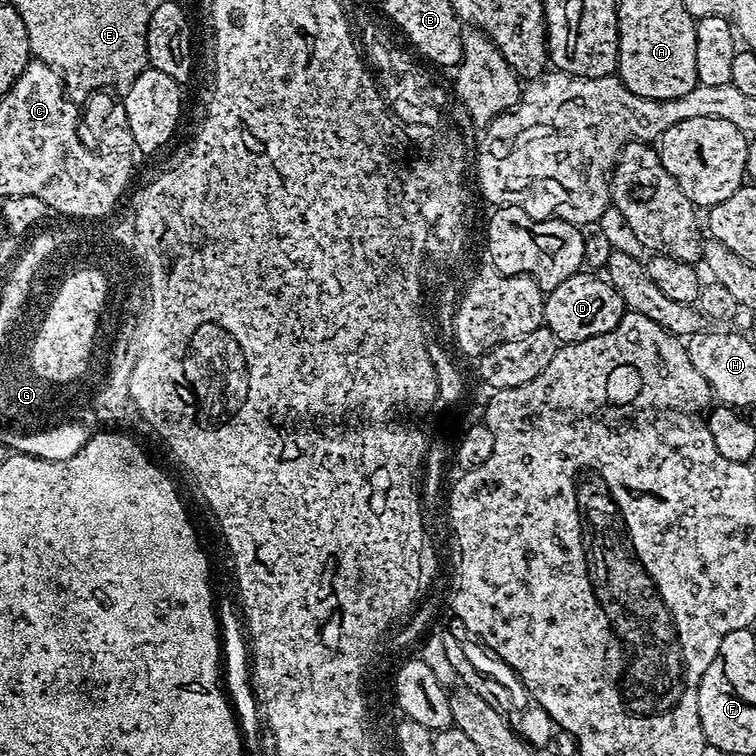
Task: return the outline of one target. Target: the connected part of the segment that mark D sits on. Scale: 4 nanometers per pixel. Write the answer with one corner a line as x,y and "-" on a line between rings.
581,270
566,278
566,282
558,282
558,286
547,289
543,327
551,330
560,344
573,344
614,330
625,311
624,299
608,279
603,275

